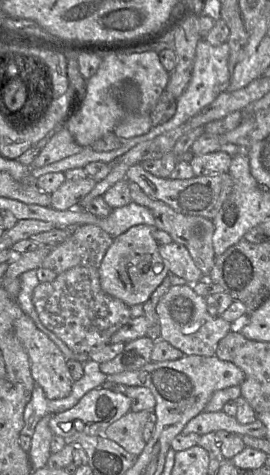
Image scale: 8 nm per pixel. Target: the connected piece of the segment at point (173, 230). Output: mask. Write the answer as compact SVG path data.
M129 182L129 190L133 202L151 211L155 218L154 227L167 232L171 236L173 242L184 245L189 251L195 265L201 270L203 276L208 276L213 268L216 257L212 242L215 231L213 221L202 216L180 214L164 202L147 196L134 182Z

